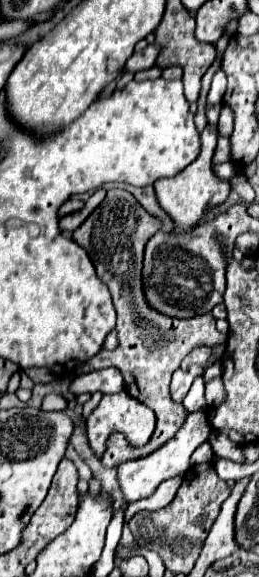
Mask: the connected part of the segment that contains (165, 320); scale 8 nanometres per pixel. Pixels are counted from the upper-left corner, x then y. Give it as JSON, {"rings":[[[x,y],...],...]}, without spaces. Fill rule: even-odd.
{"rings":[[[109,189],[105,201],[73,233],[73,239],[87,251],[89,259],[93,261],[95,271],[99,273],[99,279],[109,287],[113,305],[117,311],[119,345],[113,351],[101,351],[95,357],[91,357],[87,371],[95,371],[103,367],[119,369],[125,381],[125,391],[157,413],[155,433],[149,439],[149,443],[143,447],[131,447],[123,439],[123,435],[111,435],[111,439],[107,441],[107,451],[101,457],[105,467],[115,467],[119,463],[145,457],[155,449],[159,449],[163,443],[167,443],[179,431],[179,427],[187,419],[187,413],[181,403],[175,403],[169,397],[171,375],[179,369],[183,357],[195,347],[213,347],[213,345],[225,343],[227,339],[227,335],[217,331],[215,317],[211,313],[189,319],[173,319],[149,307],[143,295],[143,281],[141,281],[143,251],[147,245],[147,239],[151,239],[151,235],[155,235],[159,227],[161,227],[161,221],[149,215],[131,193],[123,189]],[[131,379],[135,381],[133,389],[131,389]]]}

